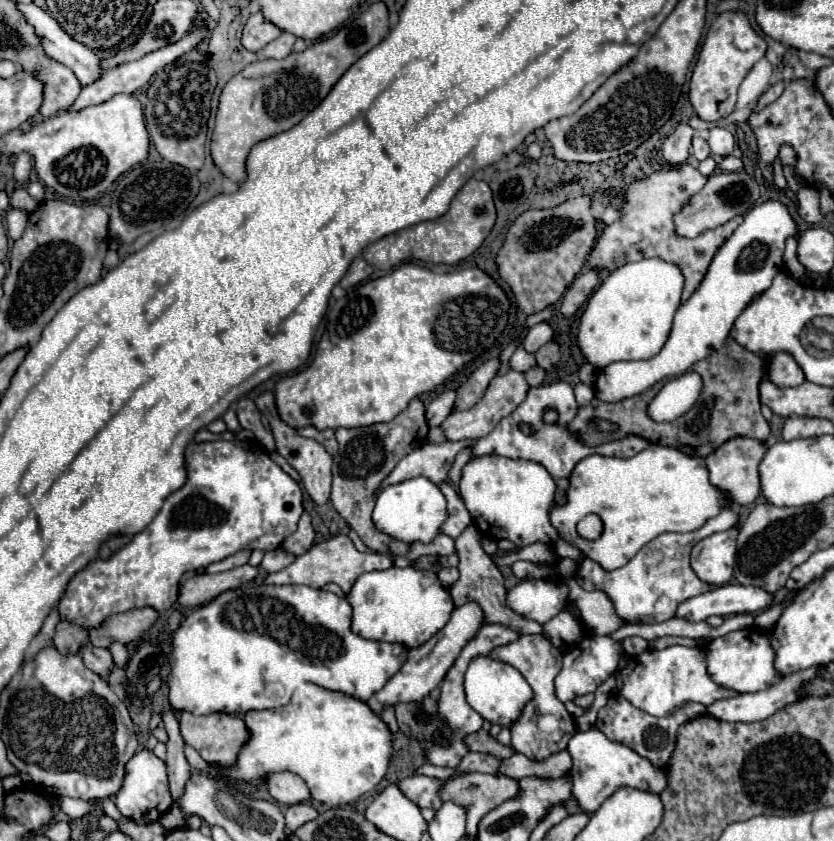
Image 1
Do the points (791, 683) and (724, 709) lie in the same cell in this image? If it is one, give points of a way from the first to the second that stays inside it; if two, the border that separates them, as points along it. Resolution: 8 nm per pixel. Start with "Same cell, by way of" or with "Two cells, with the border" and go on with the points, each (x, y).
Same cell, by way of (733, 714)

